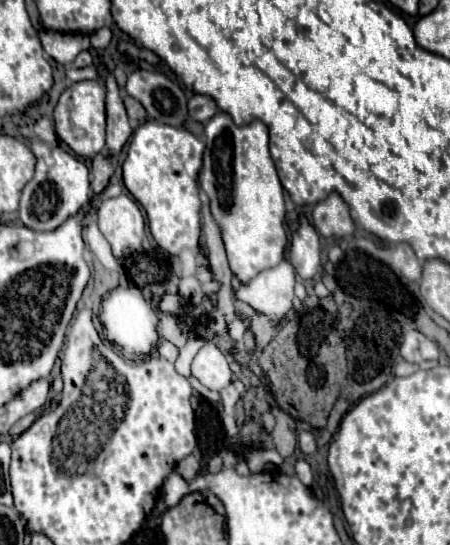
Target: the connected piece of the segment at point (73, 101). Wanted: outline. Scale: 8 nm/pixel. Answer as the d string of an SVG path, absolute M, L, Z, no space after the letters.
M83 80L69 86L55 106L57 136L83 158L93 158L105 148L105 88L99 82Z

